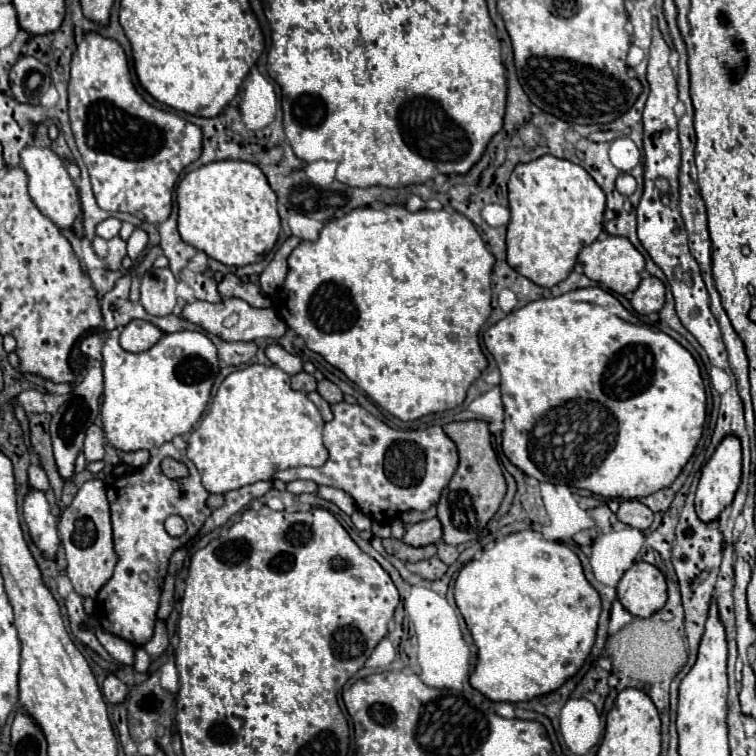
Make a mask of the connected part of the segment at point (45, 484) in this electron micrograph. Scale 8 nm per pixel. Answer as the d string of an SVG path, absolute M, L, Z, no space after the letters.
M30 464L28 476L30 476L30 486L32 486L32 488L42 490L43 492L46 492L49 489L49 480L46 472L42 470L42 466Z

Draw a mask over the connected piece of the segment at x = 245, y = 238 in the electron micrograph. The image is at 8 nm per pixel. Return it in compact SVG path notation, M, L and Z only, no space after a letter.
M220 160L190 170L176 188L176 204L182 240L226 266L262 262L278 242L280 216L276 194L264 172L252 162Z

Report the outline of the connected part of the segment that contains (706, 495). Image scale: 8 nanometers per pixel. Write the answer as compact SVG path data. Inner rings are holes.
M728 434L722 438L718 448L714 450L712 458L706 462L698 490L696 490L696 514L704 522L712 522L720 516L720 512L732 502L738 484L740 484L740 472L742 472L742 450L740 450L740 440L734 434Z

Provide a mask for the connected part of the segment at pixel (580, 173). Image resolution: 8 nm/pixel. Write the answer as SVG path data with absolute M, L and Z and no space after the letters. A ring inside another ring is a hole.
M544 154L536 160L522 162L514 168L508 180L508 200L510 200L510 222L508 222L508 264L528 280L538 286L552 288L554 284L562 282L574 268L578 252L592 244L598 234L602 232L604 210L606 210L606 196L602 188L594 182L594 178L578 164L560 160L556 156Z

